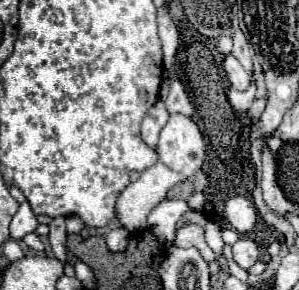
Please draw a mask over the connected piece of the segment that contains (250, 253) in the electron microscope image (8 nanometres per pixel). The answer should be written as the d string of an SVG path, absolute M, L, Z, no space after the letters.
M239 239L235 245L233 245L233 259L243 267L243 269L249 269L259 257L259 247L255 241L251 239Z

